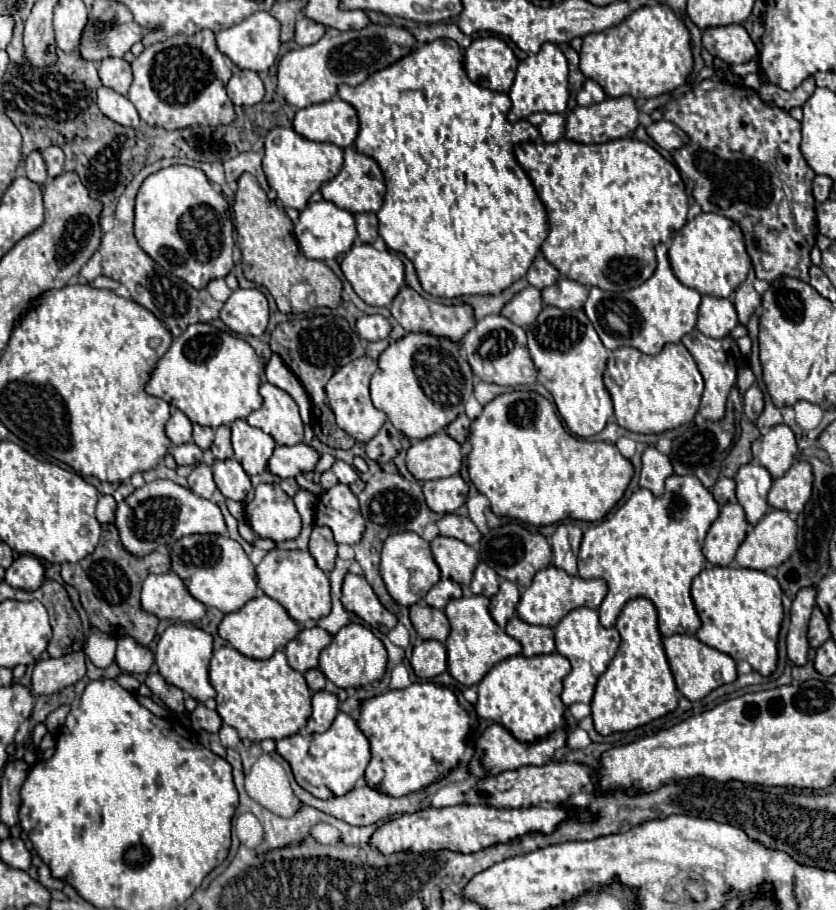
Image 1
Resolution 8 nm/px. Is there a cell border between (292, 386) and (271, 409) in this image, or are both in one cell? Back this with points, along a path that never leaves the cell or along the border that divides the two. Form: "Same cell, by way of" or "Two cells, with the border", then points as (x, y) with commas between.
Two cells, with the border (268, 381), (292, 396), (294, 402), (298, 405), (301, 419), (305, 425)

